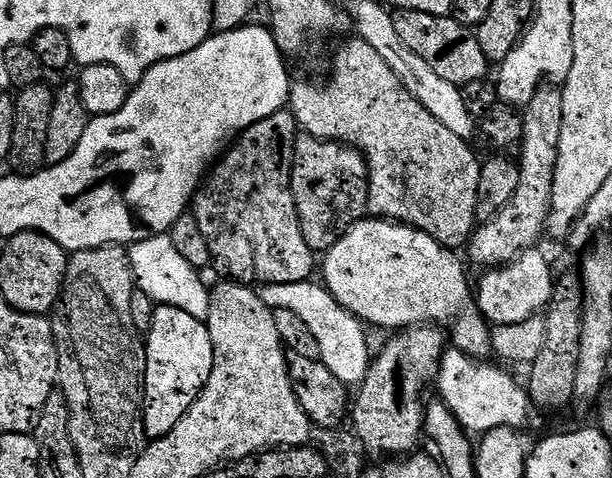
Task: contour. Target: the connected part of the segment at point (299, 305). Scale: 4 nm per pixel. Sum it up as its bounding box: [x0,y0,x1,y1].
[258,280,373,386]

